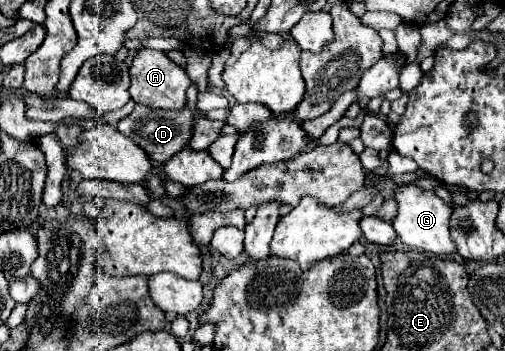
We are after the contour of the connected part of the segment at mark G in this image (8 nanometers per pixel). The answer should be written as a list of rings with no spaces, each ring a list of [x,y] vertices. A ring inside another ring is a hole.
[[[401,185],[397,187],[395,199],[399,201],[399,213],[393,219],[393,227],[399,235],[399,239],[417,251],[429,251],[435,255],[453,255],[457,251],[453,239],[451,239],[451,231],[449,231],[449,221],[453,215],[453,205],[443,201],[441,197],[437,197],[433,191],[423,191],[419,187],[413,185]]]

